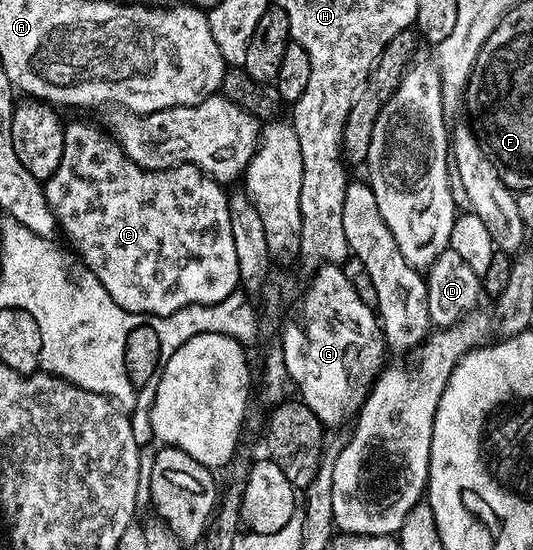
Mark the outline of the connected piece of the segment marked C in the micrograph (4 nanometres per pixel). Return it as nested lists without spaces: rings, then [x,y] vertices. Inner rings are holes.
[[[68,122],[64,127],[64,147],[62,148],[62,160],[60,166],[43,183],[44,195],[50,204],[50,208],[56,217],[56,225],[72,241],[74,249],[80,253],[80,258],[85,262],[87,273],[94,277],[110,292],[114,304],[121,306],[132,314],[147,316],[156,314],[163,316],[173,314],[187,306],[209,306],[226,300],[241,285],[238,272],[238,252],[234,252],[234,232],[230,232],[230,208],[228,207],[229,191],[216,179],[204,174],[197,166],[170,166],[167,170],[143,170],[138,164],[134,164],[124,154],[124,149],[115,137],[103,134],[96,126],[88,122]]]

